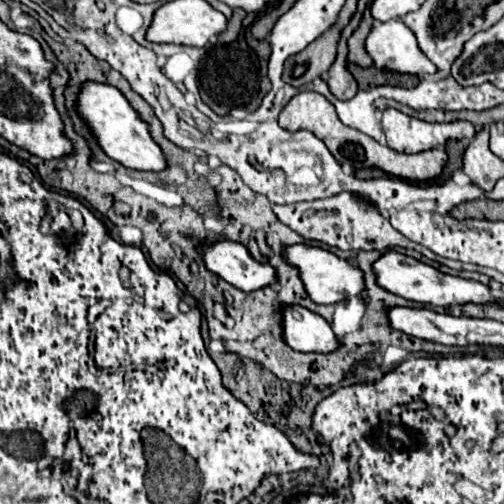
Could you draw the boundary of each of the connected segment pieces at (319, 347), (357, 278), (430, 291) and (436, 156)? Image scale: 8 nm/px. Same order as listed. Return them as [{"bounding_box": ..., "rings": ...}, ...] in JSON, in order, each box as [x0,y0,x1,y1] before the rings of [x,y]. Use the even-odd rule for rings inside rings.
[{"bounding_box":[282,305,340,353],"rings":[[[296,305],[286,307],[282,311],[282,327],[284,327],[284,341],[302,353],[332,353],[340,347],[338,335],[332,331],[330,323]]]},{"bounding_box":[286,245,366,305],"rings":[[[290,245],[286,247],[286,259],[288,263],[296,265],[300,269],[300,277],[306,285],[306,291],[310,295],[310,299],[314,303],[324,303],[324,305],[332,305],[332,303],[340,303],[346,301],[350,297],[360,297],[360,293],[364,293],[366,283],[364,283],[364,271],[360,271],[356,265],[338,259],[334,253],[318,249],[318,247],[310,247],[310,245]]]},{"bounding_box":[374,251,500,307],"rings":[[[388,251],[384,257],[380,257],[374,263],[374,271],[378,277],[378,283],[394,293],[400,295],[408,301],[414,303],[430,303],[430,305],[442,305],[442,307],[450,307],[450,305],[466,305],[466,303],[474,303],[474,305],[490,305],[490,303],[498,303],[500,297],[496,297],[492,293],[492,289],[484,283],[478,281],[468,281],[462,277],[452,277],[452,275],[444,275],[438,269],[424,265],[412,257],[400,255],[396,251]]]},{"bounding_box":[278,91,446,181],"rings":[[[302,91],[302,93],[294,95],[288,101],[288,105],[282,109],[278,121],[288,131],[298,131],[298,129],[312,131],[318,139],[322,139],[328,145],[330,153],[336,157],[338,163],[350,163],[354,169],[378,167],[378,169],[386,171],[388,175],[394,175],[394,177],[406,179],[406,181],[430,181],[430,179],[438,179],[442,173],[442,167],[446,165],[446,151],[442,147],[420,151],[414,155],[400,153],[400,151],[394,151],[386,145],[380,145],[372,137],[368,137],[352,127],[346,127],[338,119],[334,105],[324,95],[320,95],[316,91]]]}]

